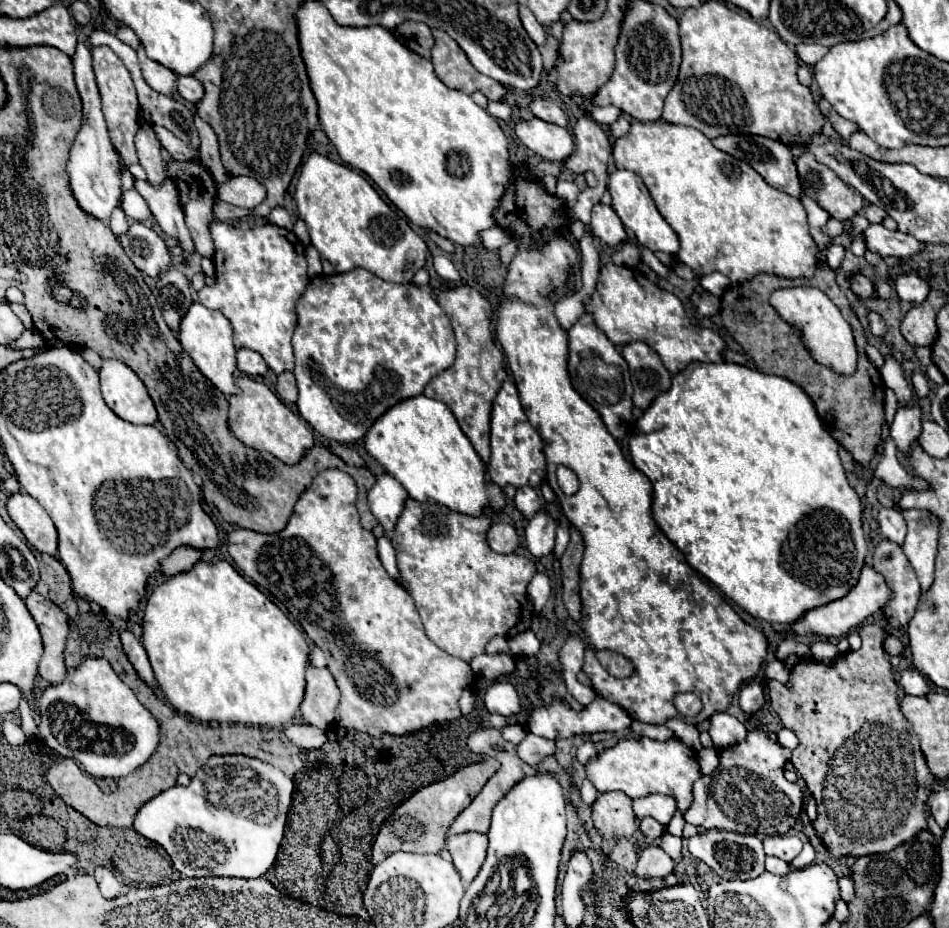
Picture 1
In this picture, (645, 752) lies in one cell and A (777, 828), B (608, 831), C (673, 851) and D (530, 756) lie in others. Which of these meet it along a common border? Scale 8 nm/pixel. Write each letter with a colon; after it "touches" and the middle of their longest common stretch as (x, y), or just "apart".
A: touches (691, 799)
B: touches (617, 790)
C: touches (673, 834)
D: apart

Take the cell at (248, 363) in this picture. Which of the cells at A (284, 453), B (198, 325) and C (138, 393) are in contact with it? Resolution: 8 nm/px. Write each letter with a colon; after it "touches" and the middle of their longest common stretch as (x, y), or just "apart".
A: touches (249, 376)
B: touches (235, 360)
C: apart

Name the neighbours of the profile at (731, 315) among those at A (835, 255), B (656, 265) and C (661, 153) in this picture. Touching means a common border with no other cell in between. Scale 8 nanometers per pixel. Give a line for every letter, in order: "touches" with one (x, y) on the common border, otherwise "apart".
A: touches (830, 266)
B: apart
C: touches (777, 275)

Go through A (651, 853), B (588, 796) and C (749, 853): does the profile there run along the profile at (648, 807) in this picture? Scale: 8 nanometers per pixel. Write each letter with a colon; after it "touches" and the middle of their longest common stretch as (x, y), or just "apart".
A: apart
B: apart
C: apart

